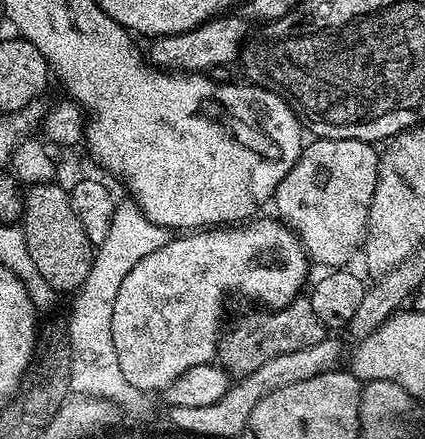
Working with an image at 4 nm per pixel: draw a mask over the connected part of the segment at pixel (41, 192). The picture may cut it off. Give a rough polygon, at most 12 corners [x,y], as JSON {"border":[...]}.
{"border":[[59,182],[30,185],[21,227],[56,293],[74,293],[95,248]]}

